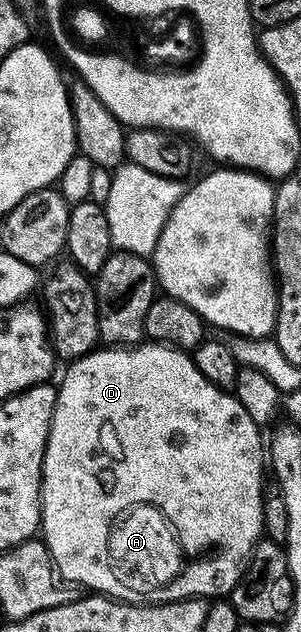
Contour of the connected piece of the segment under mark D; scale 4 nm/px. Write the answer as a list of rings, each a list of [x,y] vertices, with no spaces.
[[[142,342],[136,346],[101,346],[96,350],[72,361],[62,378],[61,384],[56,385],[57,401],[49,427],[47,450],[43,458],[41,471],[41,527],[40,535],[53,559],[54,569],[62,581],[70,580],[73,584],[82,584],[85,590],[93,594],[104,594],[126,604],[141,604],[141,590],[131,588],[119,582],[113,574],[113,568],[119,564],[113,562],[109,554],[113,524],[117,516],[133,506],[159,508],[161,512],[169,512],[175,518],[175,530],[181,540],[187,544],[187,558],[201,564],[201,598],[225,598],[232,593],[234,586],[241,580],[246,570],[253,548],[262,539],[265,530],[265,476],[267,480],[267,456],[263,451],[263,436],[258,421],[243,410],[232,391],[217,388],[197,367],[194,357],[188,351],[156,342]]]

